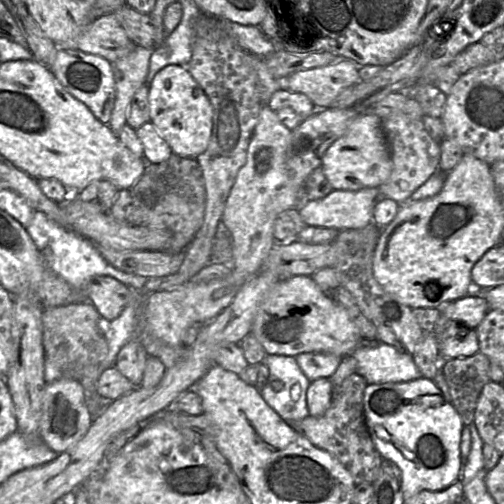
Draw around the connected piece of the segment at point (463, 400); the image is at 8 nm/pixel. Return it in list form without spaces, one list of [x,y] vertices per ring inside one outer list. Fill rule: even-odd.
[[[481,352],[443,361],[441,371],[449,388],[451,403],[464,425],[474,421],[477,400],[484,385],[490,381],[489,369],[490,361]]]

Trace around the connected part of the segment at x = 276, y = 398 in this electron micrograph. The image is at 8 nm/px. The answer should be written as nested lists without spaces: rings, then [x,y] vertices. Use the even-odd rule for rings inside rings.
[[[267,354],[262,362],[269,370],[268,383],[260,389],[260,394],[264,401],[286,422],[306,418],[309,415],[306,393],[310,381],[299,368],[295,357]],[[274,381],[281,381],[283,383],[282,390],[276,392],[273,389],[272,382]]]

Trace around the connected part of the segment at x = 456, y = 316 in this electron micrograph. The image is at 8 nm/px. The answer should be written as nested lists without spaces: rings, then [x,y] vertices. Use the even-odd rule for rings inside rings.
[[[483,293],[477,296],[467,295],[445,304],[440,310],[447,319],[470,329],[476,329],[489,311],[490,308]]]

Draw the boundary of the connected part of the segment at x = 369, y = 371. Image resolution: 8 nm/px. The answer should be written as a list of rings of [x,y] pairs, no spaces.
[[[362,341],[361,345],[351,355],[357,362],[355,373],[364,377],[368,384],[404,382],[421,377],[421,373],[415,365],[411,354],[401,353],[383,342],[370,343],[369,341]]]

